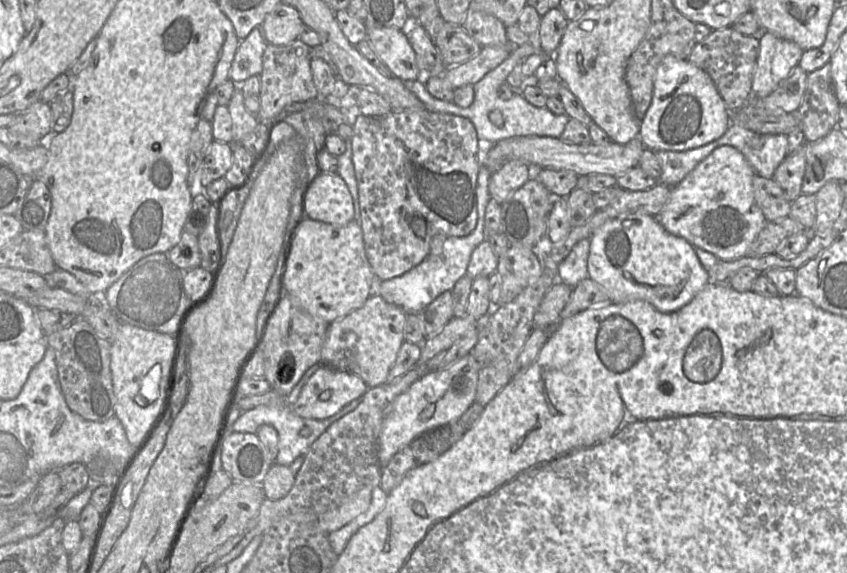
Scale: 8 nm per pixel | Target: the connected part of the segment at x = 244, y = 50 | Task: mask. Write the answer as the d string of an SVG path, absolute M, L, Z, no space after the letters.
M254 28L246 38L240 40L229 71L229 80L242 83L252 76L259 76L267 46L260 28Z

